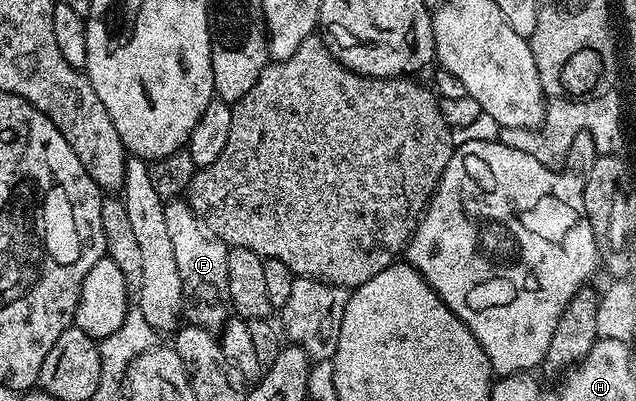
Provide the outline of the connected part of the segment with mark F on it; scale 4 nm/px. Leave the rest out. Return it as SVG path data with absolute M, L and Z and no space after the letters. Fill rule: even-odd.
M175 198L166 202L163 222L167 225L168 236L171 237L171 250L175 253L175 266L179 268L179 281L183 283L184 318L192 326L205 327L214 333L220 332L227 318L227 307L222 297L229 294L227 289L229 248L223 240L216 239L205 230L201 220L189 208L184 198ZM220 295L223 304L221 304Z

